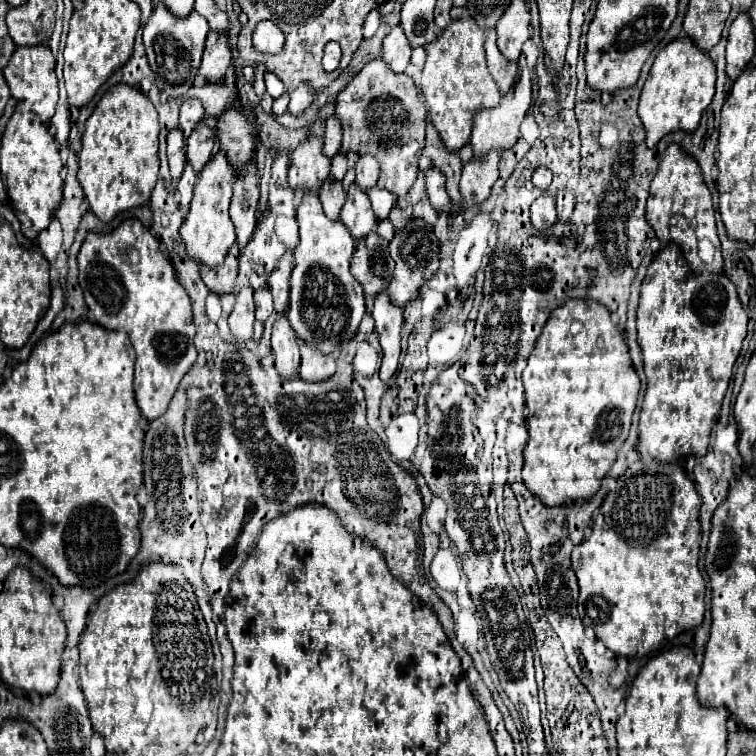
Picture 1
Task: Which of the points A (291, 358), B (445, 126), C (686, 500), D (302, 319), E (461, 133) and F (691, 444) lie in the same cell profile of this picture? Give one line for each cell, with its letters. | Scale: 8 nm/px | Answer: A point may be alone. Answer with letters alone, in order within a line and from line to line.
A
B E
C
D
F

